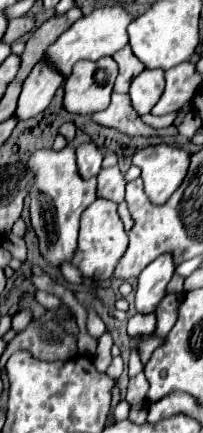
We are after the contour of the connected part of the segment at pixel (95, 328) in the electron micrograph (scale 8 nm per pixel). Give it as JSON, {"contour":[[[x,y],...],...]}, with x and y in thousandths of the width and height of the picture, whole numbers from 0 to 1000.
{"contour":[[[433,714],[424,723],[433,723],[433,737],[424,737],[424,764],[433,764],[433,774],[453,774],[463,783],[502,778],[502,769],[522,764],[522,755],[512,755],[502,737],[473,727],[473,718],[463,718],[463,714]]]}

